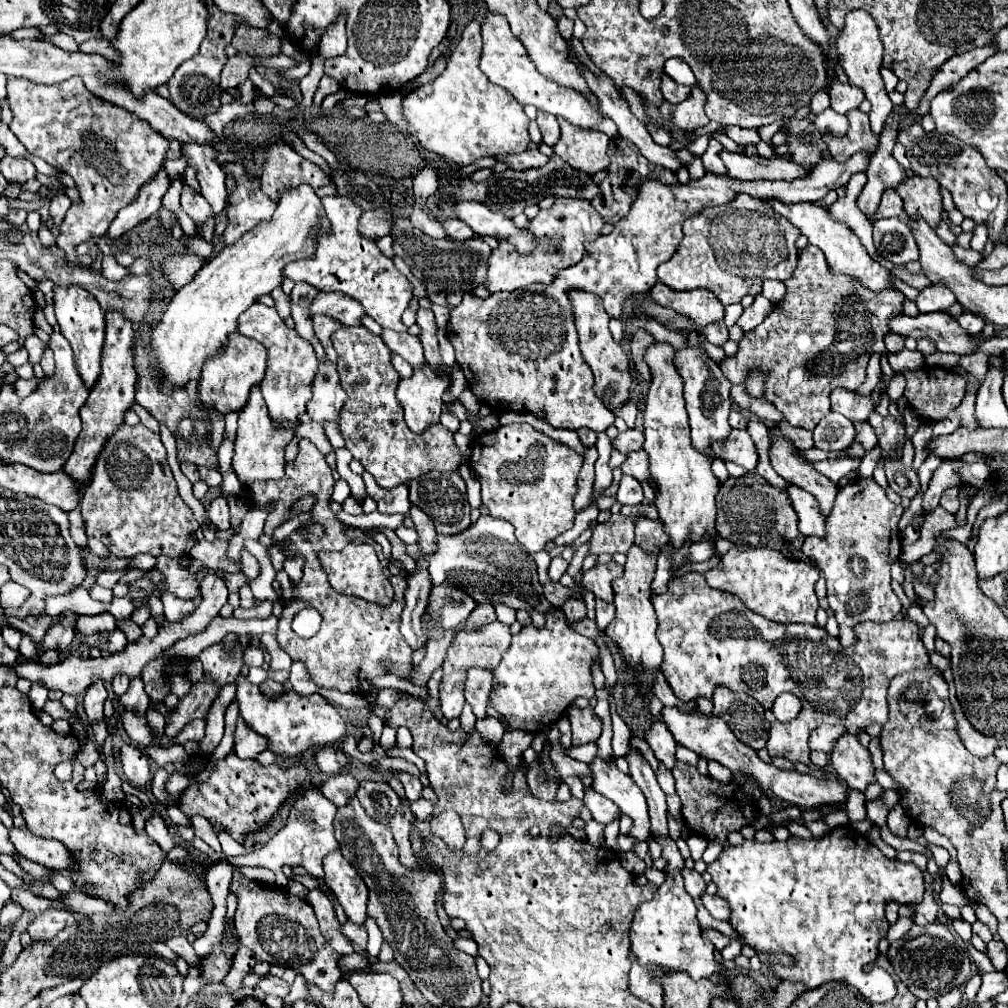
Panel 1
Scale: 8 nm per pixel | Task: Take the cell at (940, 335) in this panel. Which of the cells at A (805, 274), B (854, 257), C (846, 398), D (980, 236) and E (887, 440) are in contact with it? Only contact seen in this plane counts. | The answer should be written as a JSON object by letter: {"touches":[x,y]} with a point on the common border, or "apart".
{"A":{"touches":[891,320]},"B":"apart","C":"apart","D":"apart","E":"apart"}

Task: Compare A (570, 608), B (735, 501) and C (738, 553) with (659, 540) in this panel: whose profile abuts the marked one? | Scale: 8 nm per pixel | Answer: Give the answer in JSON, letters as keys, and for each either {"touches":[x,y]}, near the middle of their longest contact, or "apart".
{"A":"apart","B":"apart","C":"apart"}

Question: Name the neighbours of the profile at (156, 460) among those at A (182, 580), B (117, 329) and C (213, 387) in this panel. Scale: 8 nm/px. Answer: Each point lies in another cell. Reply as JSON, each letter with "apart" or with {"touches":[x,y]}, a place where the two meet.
{"A":{"touches":[168,556]},"B":{"touches":[100,453]},"C":"apart"}

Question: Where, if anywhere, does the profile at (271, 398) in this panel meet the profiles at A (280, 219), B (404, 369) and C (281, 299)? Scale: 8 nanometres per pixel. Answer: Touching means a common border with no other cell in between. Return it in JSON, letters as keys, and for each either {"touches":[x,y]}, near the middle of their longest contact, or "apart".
{"A":{"touches":[242,313]},"B":"apart","C":{"touches":[278,313]}}

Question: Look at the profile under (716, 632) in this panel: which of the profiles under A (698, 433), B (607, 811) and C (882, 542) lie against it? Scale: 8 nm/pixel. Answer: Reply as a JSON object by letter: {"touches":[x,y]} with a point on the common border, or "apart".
{"A":"apart","B":"apart","C":{"touches":[855,632]}}

